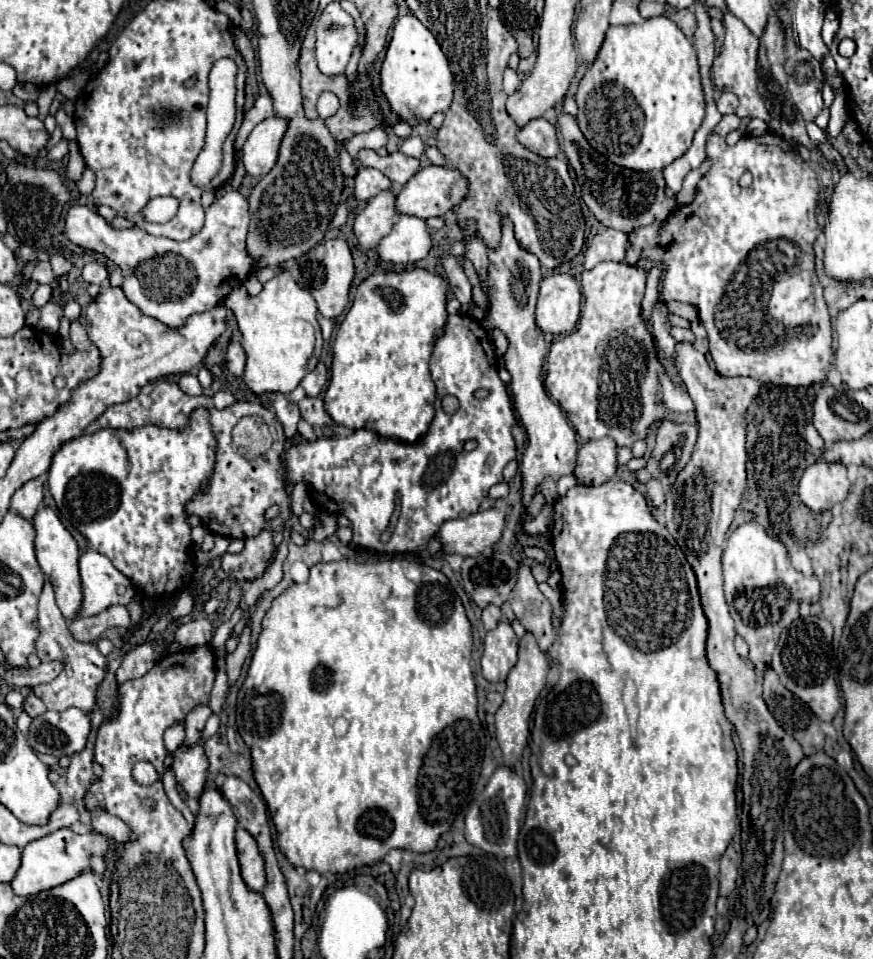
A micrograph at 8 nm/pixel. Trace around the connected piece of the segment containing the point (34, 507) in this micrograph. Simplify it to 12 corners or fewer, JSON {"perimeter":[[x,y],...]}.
{"perimeter":[[30,479],[10,501],[24,519],[32,521],[42,505],[44,479]]}

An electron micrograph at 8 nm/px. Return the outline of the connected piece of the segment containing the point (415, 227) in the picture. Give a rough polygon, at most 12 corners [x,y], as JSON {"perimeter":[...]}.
{"perimeter":[[402,215],[378,245],[386,263],[416,263],[432,239],[426,223]]}

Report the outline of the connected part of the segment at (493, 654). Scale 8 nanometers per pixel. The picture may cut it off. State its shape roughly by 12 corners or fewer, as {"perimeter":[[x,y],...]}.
{"perimeter":[[508,621],[486,633],[482,675],[504,681],[518,659]]}

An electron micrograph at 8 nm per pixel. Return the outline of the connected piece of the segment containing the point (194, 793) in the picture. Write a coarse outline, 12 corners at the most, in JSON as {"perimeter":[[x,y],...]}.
{"perimeter":[[180,745],[172,773],[198,799],[208,775],[204,745]]}

